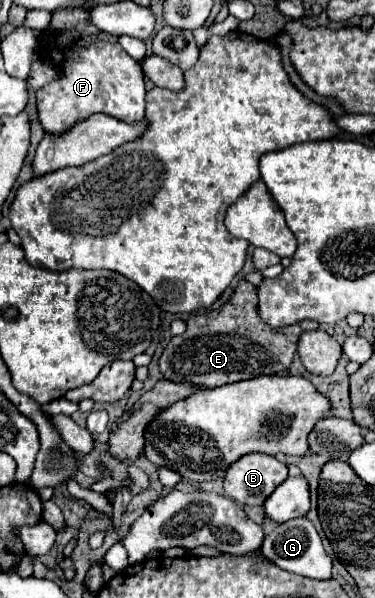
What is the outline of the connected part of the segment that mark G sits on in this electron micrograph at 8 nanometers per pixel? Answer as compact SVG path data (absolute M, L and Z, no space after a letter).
M307 516L293 518L289 522L279 524L271 534L267 534L263 538L261 552L265 558L269 558L273 564L277 564L279 568L283 568L287 572L301 574L307 578L317 578L317 580L331 578L331 558L327 556L323 542L321 542L321 536L317 534L313 522Z

